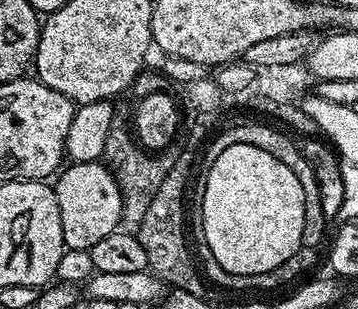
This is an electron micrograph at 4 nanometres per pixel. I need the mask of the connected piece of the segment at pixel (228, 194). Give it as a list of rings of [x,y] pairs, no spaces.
[[[236,141],[223,144],[221,147],[223,149],[215,155],[214,162],[211,163],[210,170],[206,173],[206,186],[202,189],[202,237],[206,240],[206,245],[210,248],[215,263],[224,272],[231,273],[234,277],[258,277],[261,273],[270,273],[273,269],[288,264],[297,255],[298,249],[303,248],[304,191],[300,187],[300,179],[296,179],[296,175],[292,175],[292,171],[284,163],[280,163],[280,159],[276,159],[268,151],[264,151],[261,144]]]

